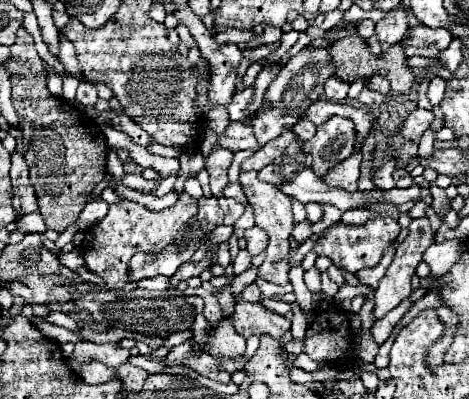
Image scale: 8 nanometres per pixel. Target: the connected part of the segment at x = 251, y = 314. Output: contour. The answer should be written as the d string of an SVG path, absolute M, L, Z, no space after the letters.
M239 298L231 320L235 324L235 330L239 330L239 334L243 334L245 338L249 334L271 334L273 338L281 338L285 332L291 330L291 320L287 320L285 316L265 310L259 302L245 302Z

